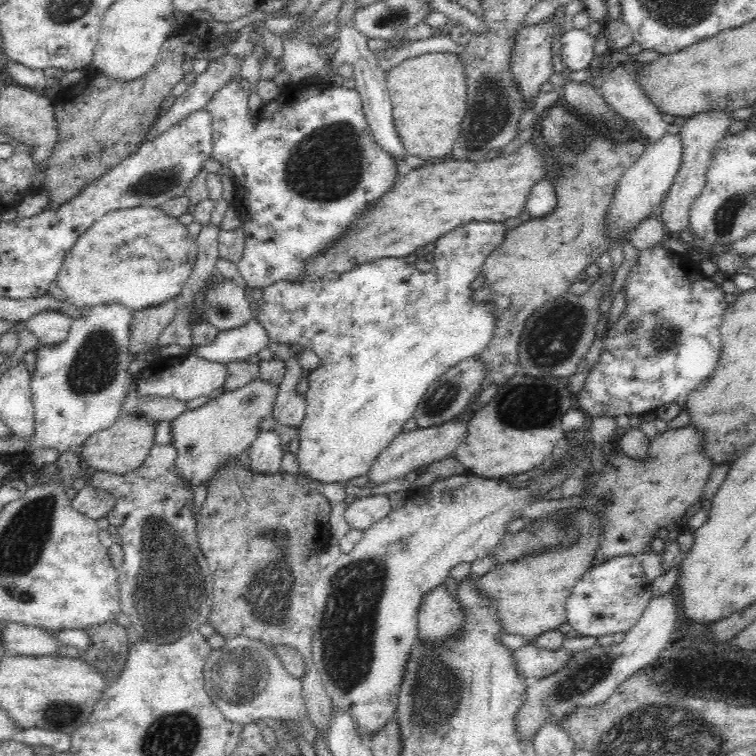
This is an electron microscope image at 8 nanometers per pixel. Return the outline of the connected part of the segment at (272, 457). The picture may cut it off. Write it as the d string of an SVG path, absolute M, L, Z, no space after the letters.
M261 430L257 438L252 441L248 455L250 466L247 467L253 473L277 475L281 470L282 441L280 436L272 430Z

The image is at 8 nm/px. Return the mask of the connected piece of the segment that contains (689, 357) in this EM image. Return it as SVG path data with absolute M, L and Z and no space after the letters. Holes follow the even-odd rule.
M656 245L638 253L636 265L627 274L623 288L626 308L618 322L608 330L594 370L586 377L581 391L573 395L574 407L580 408L586 415L614 419L622 415L630 417L654 412L669 402L678 403L684 408L688 395L712 374L720 359L719 326L729 306L720 283L712 283L701 271L699 263L687 254ZM636 321L640 322L639 327L630 330L630 323Z

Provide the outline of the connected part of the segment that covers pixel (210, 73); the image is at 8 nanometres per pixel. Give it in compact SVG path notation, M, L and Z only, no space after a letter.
M228 55L216 61L209 61L205 72L197 75L192 84L182 96L175 97L170 108L160 111L156 117L155 123L145 134L145 138L150 140L154 136L165 133L169 128L184 120L196 110L206 109L206 102L212 98L220 88L223 88L226 82L235 80L240 75L240 59L243 56Z

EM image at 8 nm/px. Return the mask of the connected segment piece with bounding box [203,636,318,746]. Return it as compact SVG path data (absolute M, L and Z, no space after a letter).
M233 636L225 639L225 643L213 649L206 659L203 668L204 688L218 710L234 723L253 723L258 718L278 718L278 720L295 720L301 724L301 735L313 746L314 738L318 735L316 727L307 715L307 708L302 696L301 679L294 679L284 668L280 658L274 651L264 648L259 641L247 636Z

